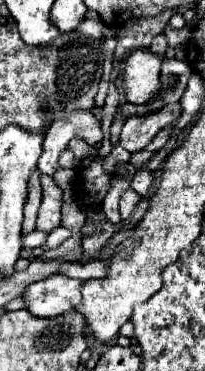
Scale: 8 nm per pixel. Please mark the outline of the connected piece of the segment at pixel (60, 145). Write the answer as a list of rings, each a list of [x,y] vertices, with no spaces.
[[[71,112],[65,118],[57,118],[49,126],[43,142],[43,154],[39,160],[39,170],[43,174],[55,174],[55,170],[59,168],[59,154],[67,148],[71,138],[83,138],[89,144],[99,144],[103,140],[101,124],[95,120],[93,112]]]

